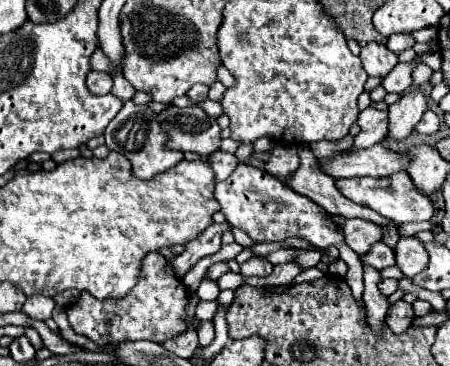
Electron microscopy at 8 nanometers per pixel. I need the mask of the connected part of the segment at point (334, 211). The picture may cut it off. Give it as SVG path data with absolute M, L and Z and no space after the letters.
M309 145L297 146L301 148L301 165L295 173L289 175L289 179L285 179L287 187L291 187L293 191L297 191L301 195L307 195L309 199L313 199L315 203L325 207L331 215L341 215L345 219L347 217L359 217L359 219L373 221L377 225L391 223L391 221L383 219L379 213L375 213L363 205L355 205L347 197L343 197L335 187L335 179L331 179L329 175L325 175L319 169L317 159L311 153Z

